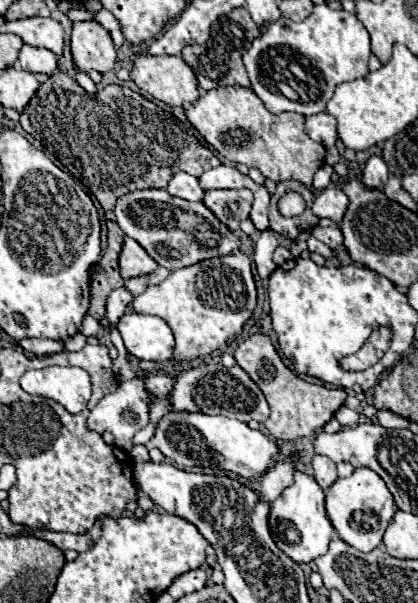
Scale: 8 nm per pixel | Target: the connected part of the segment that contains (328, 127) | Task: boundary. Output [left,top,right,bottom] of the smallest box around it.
[306,113,338,147]

